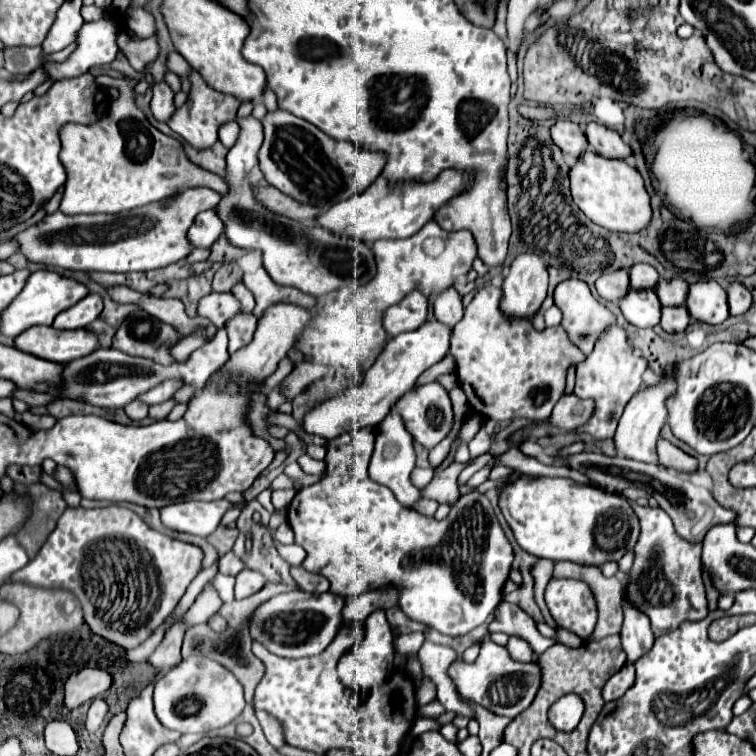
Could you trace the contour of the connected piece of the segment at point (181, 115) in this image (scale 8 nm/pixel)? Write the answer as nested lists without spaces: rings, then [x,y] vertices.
[[[192,72],[190,82],[192,82],[192,90],[190,90],[188,102],[180,110],[176,110],[176,114],[172,116],[168,126],[176,134],[180,134],[192,148],[206,150],[206,148],[212,148],[218,142],[218,128],[220,128],[220,124],[230,122],[230,120],[236,118],[236,110],[238,110],[240,102],[234,96],[220,94],[220,92],[212,90],[210,86],[206,86],[206,82],[202,80],[202,76],[198,72]]]

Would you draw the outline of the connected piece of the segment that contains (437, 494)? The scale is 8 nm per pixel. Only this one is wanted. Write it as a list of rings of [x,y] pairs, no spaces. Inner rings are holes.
[[[472,460],[468,462],[452,462],[442,474],[434,476],[434,480],[422,489],[422,496],[436,500],[438,503],[452,505],[460,498],[458,488],[458,477],[460,472],[470,464]]]

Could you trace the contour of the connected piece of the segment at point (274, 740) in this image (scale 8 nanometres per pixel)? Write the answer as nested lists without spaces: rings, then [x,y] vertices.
[[[256,712],[256,718],[260,720],[260,726],[264,730],[264,736],[268,738],[268,742],[274,746],[274,748],[280,748],[284,742],[284,736],[282,736],[282,728],[280,724],[268,714],[268,712]]]

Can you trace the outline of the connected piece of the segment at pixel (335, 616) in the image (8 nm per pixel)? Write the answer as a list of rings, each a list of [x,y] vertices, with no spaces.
[[[288,592],[280,594],[266,604],[262,604],[252,622],[250,632],[254,640],[260,640],[272,654],[282,658],[306,658],[322,654],[328,644],[334,640],[342,626],[342,610],[346,606],[346,598],[326,594],[308,594],[308,592]]]

